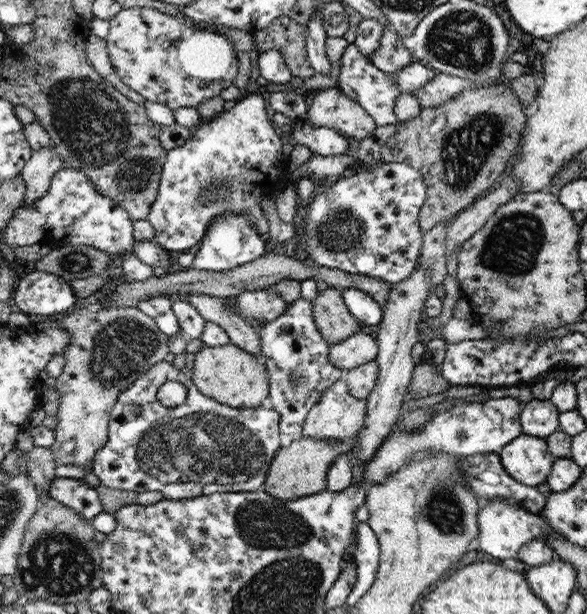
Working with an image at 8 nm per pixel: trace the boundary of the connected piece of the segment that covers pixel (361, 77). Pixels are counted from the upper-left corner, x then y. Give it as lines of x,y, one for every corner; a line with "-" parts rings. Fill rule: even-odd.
354,42
347,45
340,62
341,68
337,77
337,88
349,99
356,101
369,115
372,115
377,126
397,124
399,121
394,112
395,99
402,93
416,93
418,89
421,89
427,82
434,79
437,74
427,65
415,61
412,61
400,72
386,74
378,67
375,67
360,52

